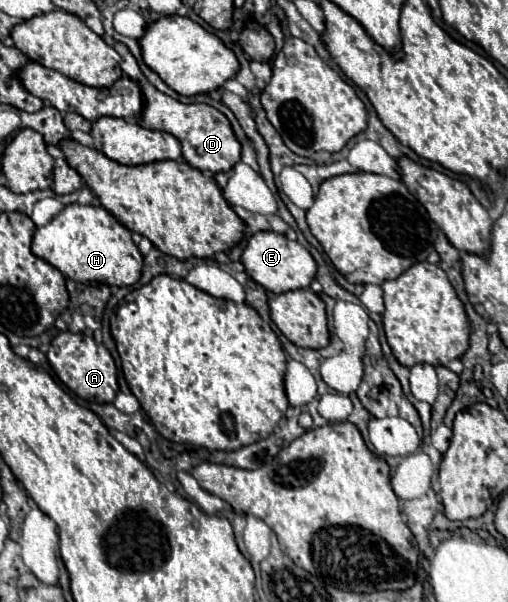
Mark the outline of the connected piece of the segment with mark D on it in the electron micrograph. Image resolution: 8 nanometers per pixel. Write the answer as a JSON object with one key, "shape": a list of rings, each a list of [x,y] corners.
{"shape":[[[111,42],[111,46],[117,50],[117,54],[123,58],[121,68],[123,72],[137,80],[143,88],[143,96],[145,96],[145,108],[141,112],[141,126],[157,130],[157,120],[163,122],[163,130],[173,134],[181,146],[183,146],[183,158],[185,162],[189,162],[193,168],[199,168],[201,172],[209,172],[209,174],[219,174],[219,172],[227,172],[231,170],[239,160],[241,160],[241,144],[235,138],[231,124],[227,120],[225,114],[221,114],[217,108],[207,106],[207,104],[183,104],[163,92],[159,92],[155,86],[151,86],[145,76],[141,74],[141,70],[137,68],[137,60],[133,58],[133,54],[129,52],[129,48],[121,42]]]}

